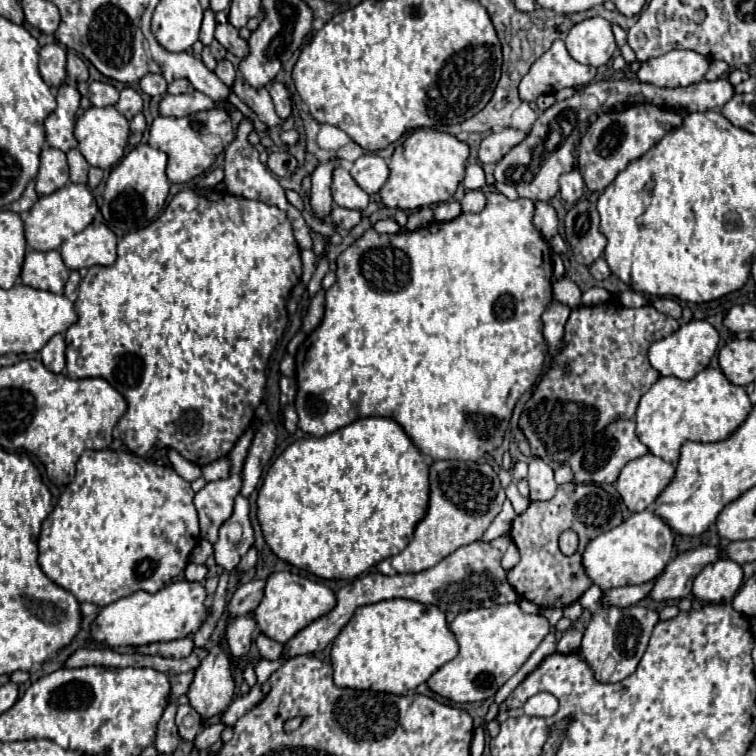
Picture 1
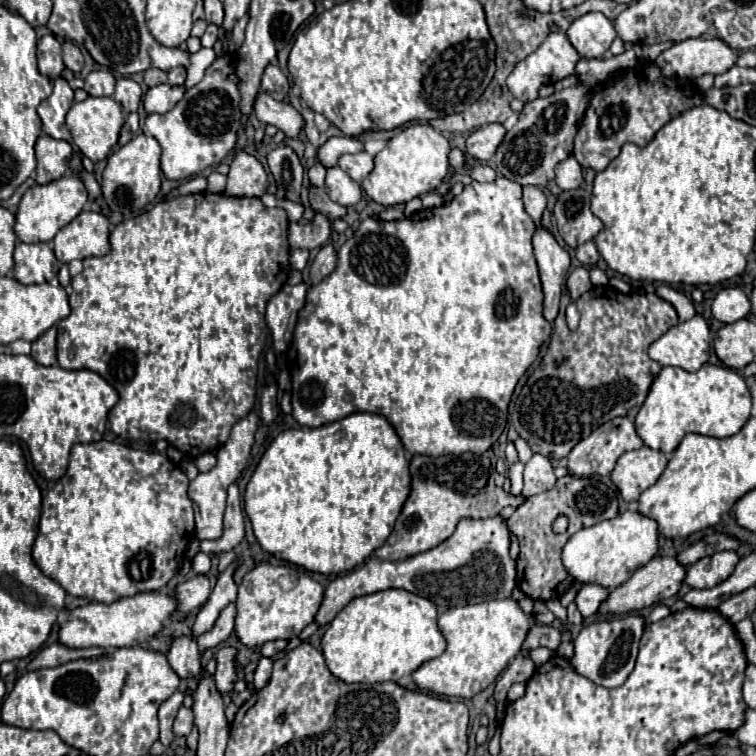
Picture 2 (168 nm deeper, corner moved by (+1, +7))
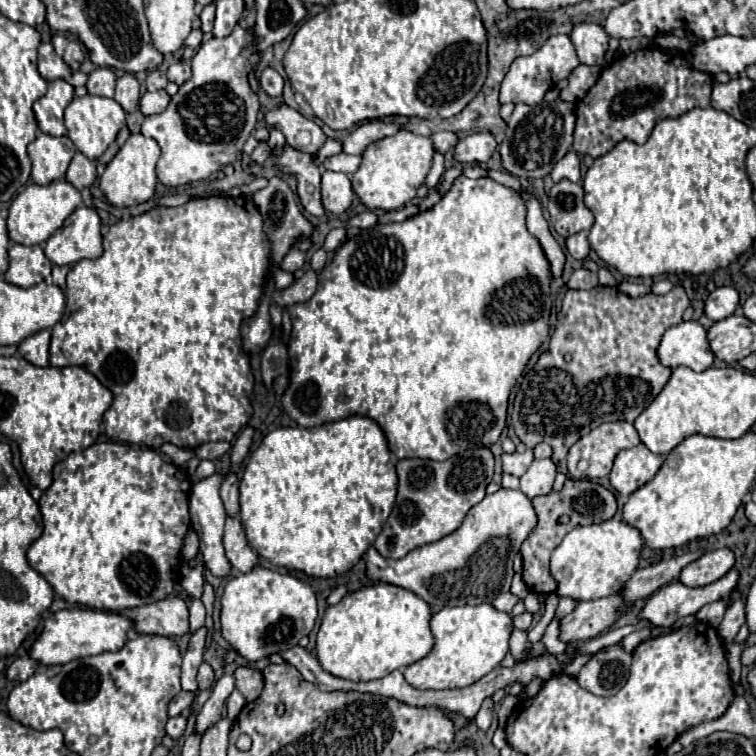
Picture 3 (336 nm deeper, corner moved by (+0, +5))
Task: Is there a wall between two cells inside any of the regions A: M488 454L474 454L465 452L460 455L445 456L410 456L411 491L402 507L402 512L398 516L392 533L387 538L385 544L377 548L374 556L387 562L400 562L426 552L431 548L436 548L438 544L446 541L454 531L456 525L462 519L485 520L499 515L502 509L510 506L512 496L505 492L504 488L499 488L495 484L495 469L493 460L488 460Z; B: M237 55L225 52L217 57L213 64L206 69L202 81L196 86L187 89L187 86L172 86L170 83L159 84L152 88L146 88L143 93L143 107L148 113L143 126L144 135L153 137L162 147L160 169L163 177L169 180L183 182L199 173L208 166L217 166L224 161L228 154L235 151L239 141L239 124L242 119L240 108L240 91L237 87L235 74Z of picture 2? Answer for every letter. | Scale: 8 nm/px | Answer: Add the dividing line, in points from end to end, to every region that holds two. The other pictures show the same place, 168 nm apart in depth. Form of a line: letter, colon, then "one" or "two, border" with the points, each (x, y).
A: one
B: two, border (187, 89), (170, 109), (164, 113), (153, 112), (148, 115)

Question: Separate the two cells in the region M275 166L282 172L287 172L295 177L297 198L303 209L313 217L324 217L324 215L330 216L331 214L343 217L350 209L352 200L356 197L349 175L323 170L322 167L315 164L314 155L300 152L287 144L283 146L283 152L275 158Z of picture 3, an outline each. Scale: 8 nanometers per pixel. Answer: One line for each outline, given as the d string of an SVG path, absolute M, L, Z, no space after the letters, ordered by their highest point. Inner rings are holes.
M285 144L283 152L275 158L275 166L297 180L297 198L303 209L313 217L327 215L321 200L322 167L314 162L314 155L300 152Z
M323 170L321 175L321 200L328 216L345 216L356 197L350 176L341 172Z

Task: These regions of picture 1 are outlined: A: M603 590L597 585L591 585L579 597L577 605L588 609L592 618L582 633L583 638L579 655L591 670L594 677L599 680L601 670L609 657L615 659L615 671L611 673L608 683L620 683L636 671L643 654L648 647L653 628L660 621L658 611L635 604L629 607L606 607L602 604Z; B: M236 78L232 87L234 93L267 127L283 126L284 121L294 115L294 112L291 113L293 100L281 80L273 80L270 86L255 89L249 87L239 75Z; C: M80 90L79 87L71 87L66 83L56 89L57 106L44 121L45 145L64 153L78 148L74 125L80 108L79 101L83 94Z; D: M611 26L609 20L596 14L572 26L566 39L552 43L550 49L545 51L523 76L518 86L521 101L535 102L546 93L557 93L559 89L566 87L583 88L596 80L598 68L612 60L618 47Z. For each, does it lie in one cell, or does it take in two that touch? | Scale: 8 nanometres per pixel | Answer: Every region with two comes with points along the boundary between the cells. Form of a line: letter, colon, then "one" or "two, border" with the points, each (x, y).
A: one
B: two, border (267, 87), (274, 109), (284, 120)
C: one
D: two, border (564, 40), (566, 50), (576, 60), (597, 68)

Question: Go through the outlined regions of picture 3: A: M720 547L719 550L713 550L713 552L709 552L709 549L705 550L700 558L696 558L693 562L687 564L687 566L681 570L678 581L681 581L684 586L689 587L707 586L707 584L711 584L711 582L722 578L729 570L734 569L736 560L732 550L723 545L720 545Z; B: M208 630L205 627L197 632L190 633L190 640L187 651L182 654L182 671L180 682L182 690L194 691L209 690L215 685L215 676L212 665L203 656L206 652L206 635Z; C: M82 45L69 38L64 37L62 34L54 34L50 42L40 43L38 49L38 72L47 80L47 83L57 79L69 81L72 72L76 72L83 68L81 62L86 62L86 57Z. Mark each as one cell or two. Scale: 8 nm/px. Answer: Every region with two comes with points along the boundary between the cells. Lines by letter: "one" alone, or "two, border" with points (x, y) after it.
A: one
B: two, border (205, 660), (197, 668), (195, 680), (198, 689)
C: two, border (51, 41), (52, 48), (72, 71)

